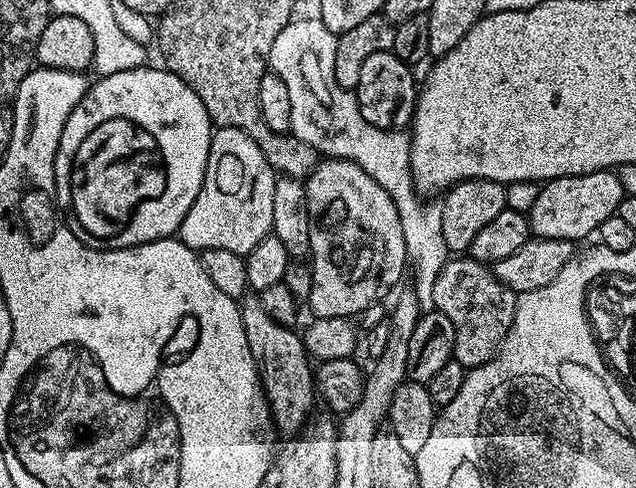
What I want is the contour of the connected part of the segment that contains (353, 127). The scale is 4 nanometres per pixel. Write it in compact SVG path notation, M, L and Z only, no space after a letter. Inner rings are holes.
M320 17L299 18L289 21L283 28L283 32L275 36L271 55L272 73L277 74L283 80L283 84L287 84L287 93L291 96L291 132L299 140L303 140L303 144L311 144L311 148L315 148L318 155L326 159L342 158L354 162L363 172L367 172L367 176L371 176L371 180L375 180L375 184L379 184L379 188L387 192L387 196L391 196L399 212L399 224L403 224L405 257L411 274L413 270L411 288L422 308L432 307L435 276L439 276L439 272L445 267L450 252L443 240L440 205L421 206L422 199L414 187L409 167L409 134L399 130L375 128L367 124L367 120L363 120L356 93L343 89L335 80L335 48L338 35L330 32L321 22Z

